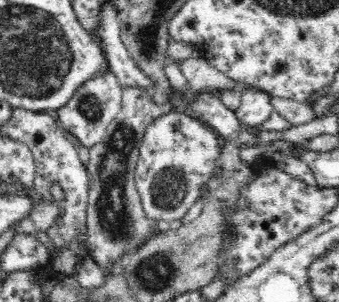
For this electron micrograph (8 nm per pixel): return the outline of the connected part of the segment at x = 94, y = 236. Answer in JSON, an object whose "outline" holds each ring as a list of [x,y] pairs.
{"outline":[[[123,86],[122,106],[116,118],[109,124],[102,142],[89,147],[88,206],[86,208],[87,254],[109,278],[120,258],[139,249],[150,237],[165,231],[169,225],[147,220],[141,197],[136,191],[134,172],[138,160],[139,145],[146,128],[159,116],[177,112],[170,102],[160,105],[152,102],[151,93],[138,87]]]}

